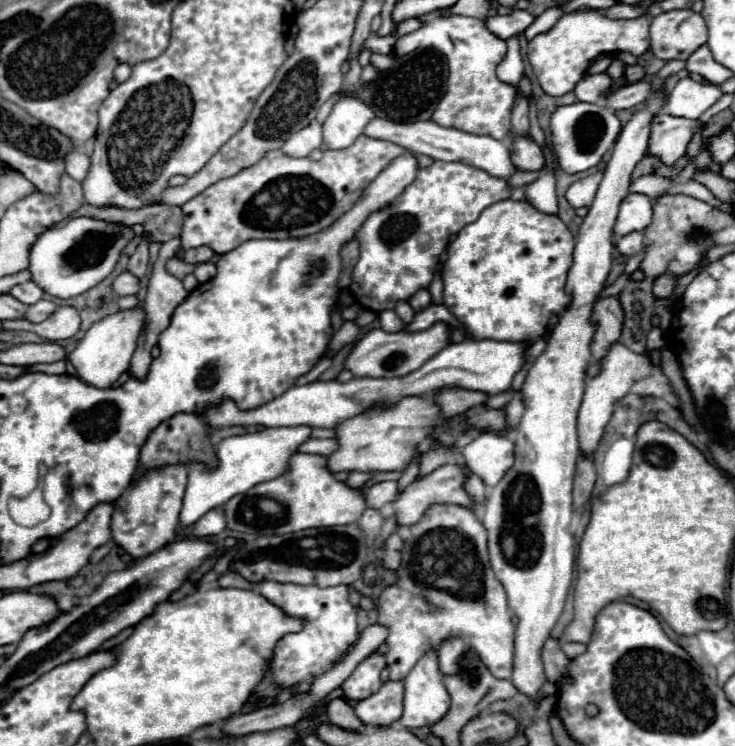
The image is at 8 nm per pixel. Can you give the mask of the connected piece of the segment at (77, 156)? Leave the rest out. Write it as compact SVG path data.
M72 150L70 154L66 154L66 172L68 172L74 180L82 182L82 180L86 178L88 170L90 170L90 158L88 158L84 152Z

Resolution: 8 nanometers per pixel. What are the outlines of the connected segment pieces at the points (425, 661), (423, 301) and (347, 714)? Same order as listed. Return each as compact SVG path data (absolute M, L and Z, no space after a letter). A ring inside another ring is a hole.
M430 650L430 654L424 654L414 670L410 670L410 674L404 678L404 714L400 718L400 724L404 728L420 728L420 726L432 726L434 722L438 722L450 708L450 696L442 684L442 672L438 670L438 658L436 652Z
M420 290L420 292L416 292L416 294L410 298L410 306L414 308L414 312L426 310L430 304L432 304L432 300L430 300L430 292L428 292L428 290Z
M341 698L333 699L328 704L328 719L336 726L344 726L344 728L352 728L352 730L364 730L364 724L355 715L353 707Z

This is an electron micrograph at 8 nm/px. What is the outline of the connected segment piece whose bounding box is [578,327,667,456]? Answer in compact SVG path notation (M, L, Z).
M653 327L648 333L646 341L646 350L642 354L636 354L632 350L628 350L624 344L614 344L608 352L606 358L600 360L602 364L602 372L594 378L590 378L586 382L586 390L584 390L584 398L582 398L582 406L578 410L578 442L580 442L580 454L582 450L586 450L586 454L594 454L594 450L598 448L598 442L602 438L604 426L608 424L610 416L612 416L612 406L618 398L626 396L630 386L650 374L662 372L660 366L656 366L650 360L650 351L654 349L662 349L667 345L667 339L664 332L659 327Z

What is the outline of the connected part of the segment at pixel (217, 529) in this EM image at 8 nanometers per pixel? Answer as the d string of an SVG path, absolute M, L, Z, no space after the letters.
M218 506L218 510L210 510L210 514L204 514L194 524L194 536L200 536L200 538L216 536L224 530L226 530L226 512L222 506Z

